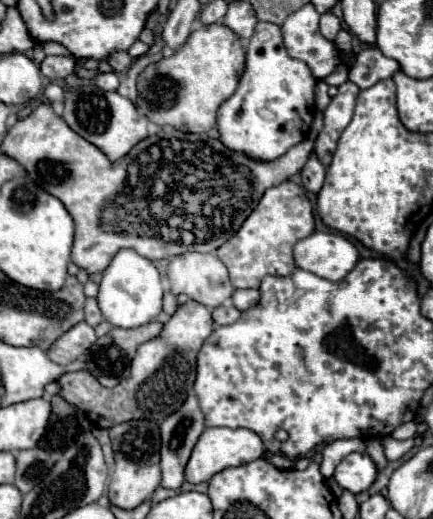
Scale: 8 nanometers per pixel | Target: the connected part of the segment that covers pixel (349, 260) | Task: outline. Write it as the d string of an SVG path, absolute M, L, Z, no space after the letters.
M316 231L294 245L294 261L296 267L316 273L322 279L340 281L354 269L358 249L340 233Z

